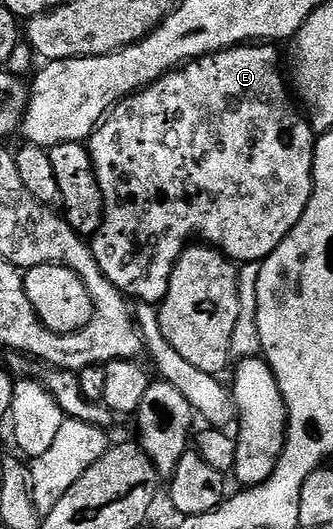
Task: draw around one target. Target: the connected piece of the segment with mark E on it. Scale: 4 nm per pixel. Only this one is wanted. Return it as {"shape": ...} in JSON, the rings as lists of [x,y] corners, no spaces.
{"shape":[[[252,42],[241,44],[238,48],[226,48],[223,52],[210,52],[199,60],[188,60],[174,72],[166,72],[148,88],[142,88],[141,91],[120,100],[103,123],[91,133],[89,151],[103,199],[103,224],[90,241],[90,247],[105,278],[109,278],[109,282],[113,282],[113,286],[117,286],[117,290],[132,301],[152,306],[162,304],[179,256],[196,238],[212,248],[218,248],[224,256],[240,265],[259,264],[269,254],[273,254],[277,246],[281,246],[283,239],[305,214],[307,203],[311,200],[317,136],[312,132],[306,115],[297,107],[289,91],[284,69],[283,72],[279,69],[279,52],[275,48],[278,47],[271,42]]]}

